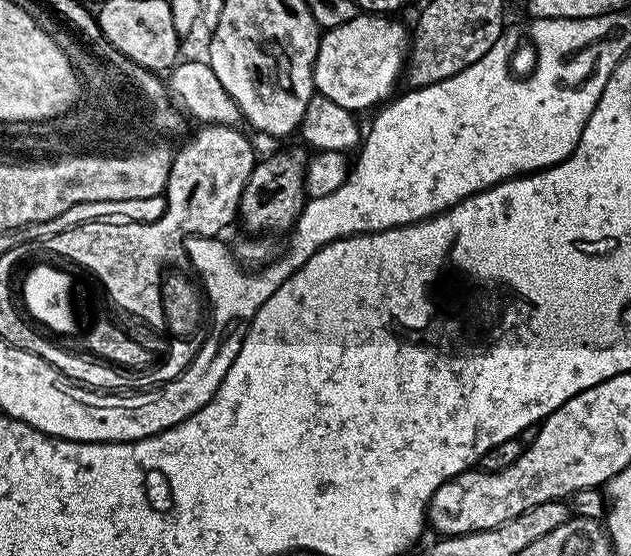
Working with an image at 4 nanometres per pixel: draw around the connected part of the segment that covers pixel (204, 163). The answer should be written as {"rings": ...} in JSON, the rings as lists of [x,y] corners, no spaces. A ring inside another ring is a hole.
{"rings":[[[203,125],[199,127],[199,131],[176,153],[172,156],[169,179],[164,189],[163,196],[166,199],[166,211],[153,224],[162,229],[162,233],[173,231],[178,236],[195,236],[195,237],[216,237],[222,234],[222,230],[231,222],[235,221],[238,216],[240,197],[244,193],[245,183],[248,182],[249,175],[255,169],[257,154],[250,141],[240,132],[241,129],[236,126],[229,125]]]}

